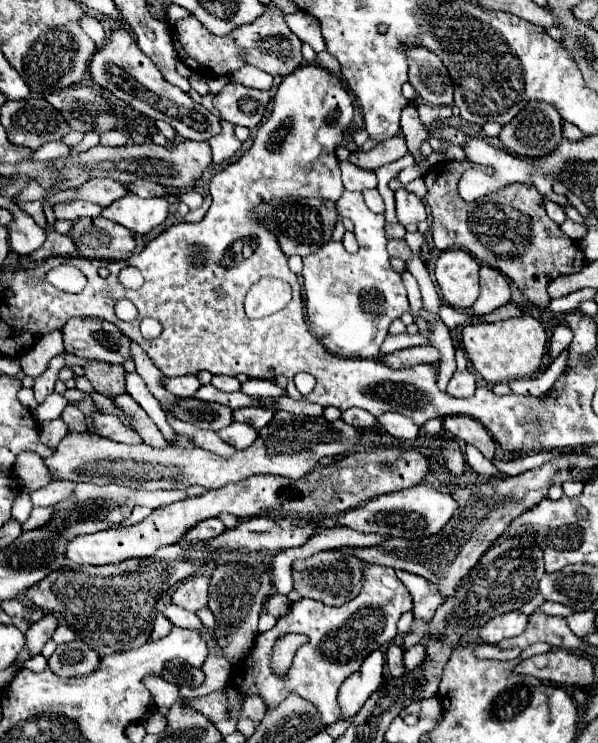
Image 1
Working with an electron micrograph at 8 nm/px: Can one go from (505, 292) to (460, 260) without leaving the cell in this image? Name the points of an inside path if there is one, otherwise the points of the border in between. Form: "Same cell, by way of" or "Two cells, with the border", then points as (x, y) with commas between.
Two cells, with the border (470, 310), (473, 306), (473, 303), (475, 303), (475, 301), (477, 300), (478, 294), (480, 293), (480, 264)

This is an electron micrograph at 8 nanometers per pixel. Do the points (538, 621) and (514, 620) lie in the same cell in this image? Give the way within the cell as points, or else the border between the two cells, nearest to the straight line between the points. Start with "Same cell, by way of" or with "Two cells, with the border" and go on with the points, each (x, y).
Two cells, with the border (499, 644), (503, 639), (513, 638), (517, 635), (521, 635), (521, 633), (527, 628), (529, 616)

